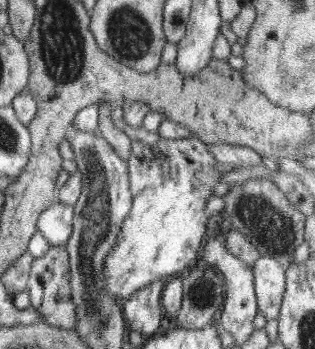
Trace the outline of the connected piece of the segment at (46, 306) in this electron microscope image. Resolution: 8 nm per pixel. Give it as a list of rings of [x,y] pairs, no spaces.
[[[66,245],[49,246],[49,250],[42,258],[33,260],[30,276],[27,282],[31,304],[37,313],[42,314],[45,323],[61,328],[73,330],[76,328],[76,306],[72,301],[71,287],[68,285],[71,274],[69,254]]]

